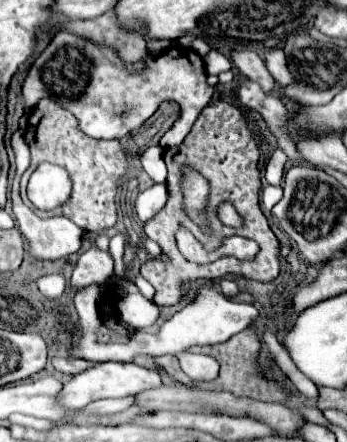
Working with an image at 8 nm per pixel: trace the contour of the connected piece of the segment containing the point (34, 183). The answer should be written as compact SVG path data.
M43 163L33 171L27 195L37 209L55 209L67 201L67 195L71 195L71 179L65 169Z

